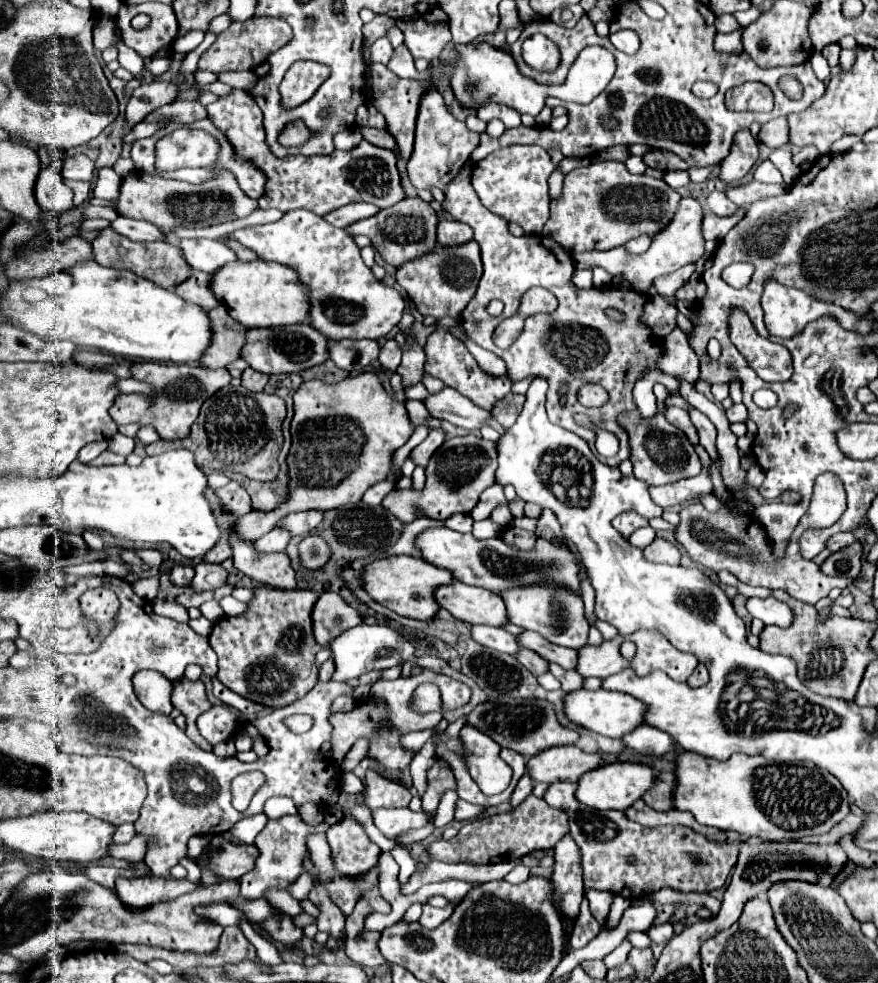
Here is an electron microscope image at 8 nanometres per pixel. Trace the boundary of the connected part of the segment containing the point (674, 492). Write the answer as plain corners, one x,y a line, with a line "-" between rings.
695,445
697,455
703,455
703,471
693,477
693,479
685,479
685,481
675,481
673,485
661,485
661,487
649,487
649,495
653,499
655,505
659,507
673,507
673,505
685,505
693,499
697,499
701,493
711,493
711,481
709,481
709,473
707,473
707,465
709,465
709,455
705,453
703,445

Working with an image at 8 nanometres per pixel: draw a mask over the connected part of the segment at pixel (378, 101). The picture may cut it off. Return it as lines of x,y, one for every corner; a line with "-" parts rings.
379,63
369,65
367,77
369,77
367,85
371,91
371,101
377,107
377,111
383,113
383,117
387,119
387,129
389,129
389,133
393,133
393,139
397,141
397,155
407,161
413,151
413,131
415,131
415,117
417,117
419,99
425,93
427,83
401,79
395,73
391,73
385,65
379,65

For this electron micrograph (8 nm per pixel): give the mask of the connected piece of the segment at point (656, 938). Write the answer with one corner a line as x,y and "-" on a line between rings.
653,923
645,933
649,935
649,939
653,943
665,943
665,941
669,941
673,937
673,925
671,923
661,923
661,925

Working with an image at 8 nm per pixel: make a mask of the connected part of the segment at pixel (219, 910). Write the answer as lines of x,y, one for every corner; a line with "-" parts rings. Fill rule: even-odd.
213,903
213,905
207,905
205,911
203,911
203,915
205,915
207,919
217,921
217,923
223,925
223,927
227,927
227,925
239,927
241,923
247,921
247,917
245,917
243,911
239,911
239,909
231,907
231,905
227,905
227,903

